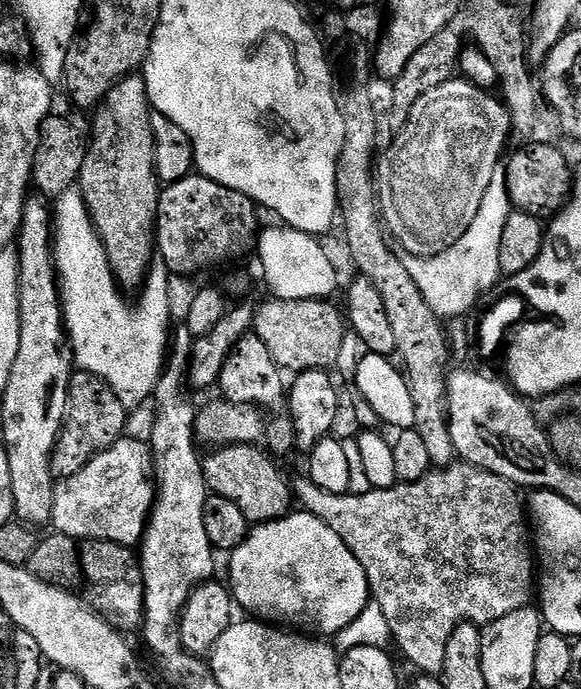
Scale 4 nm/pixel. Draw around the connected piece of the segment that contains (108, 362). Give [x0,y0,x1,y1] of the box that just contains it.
[52,187,172,410]

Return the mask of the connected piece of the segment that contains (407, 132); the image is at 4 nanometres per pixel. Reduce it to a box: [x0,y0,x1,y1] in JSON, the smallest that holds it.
[374,79,512,257]

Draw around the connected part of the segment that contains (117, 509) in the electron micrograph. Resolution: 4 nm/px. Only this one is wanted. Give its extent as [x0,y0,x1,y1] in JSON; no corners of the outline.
[51,438,156,545]

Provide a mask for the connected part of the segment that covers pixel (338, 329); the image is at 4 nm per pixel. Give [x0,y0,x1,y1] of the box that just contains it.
[253,299,346,374]

